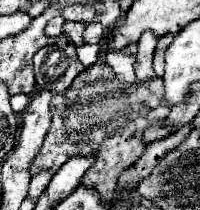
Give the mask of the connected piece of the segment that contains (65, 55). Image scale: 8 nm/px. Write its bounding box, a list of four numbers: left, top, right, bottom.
[34,35,84,93]

